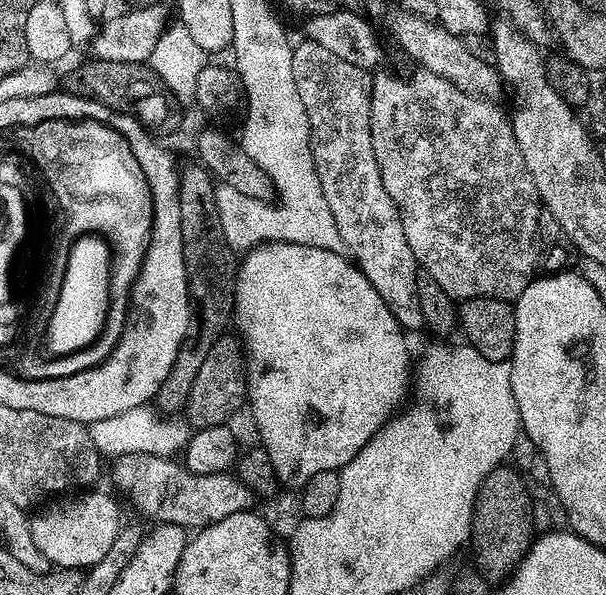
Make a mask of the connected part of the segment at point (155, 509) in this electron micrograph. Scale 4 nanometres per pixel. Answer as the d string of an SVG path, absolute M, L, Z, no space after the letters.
M135 452L116 457L113 468L113 480L125 491L125 496L145 516L150 516L153 522L162 524L178 524L186 530L200 530L215 522L223 522L231 514L239 514L250 507L251 493L246 484L237 479L232 471L219 474L195 474L185 469L184 463L168 456L148 456Z

